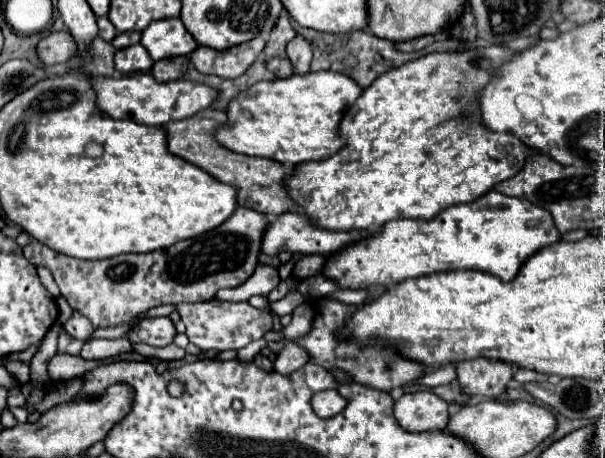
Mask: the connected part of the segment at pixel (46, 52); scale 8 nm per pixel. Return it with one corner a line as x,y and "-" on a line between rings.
51,32
37,44
37,56
45,66
63,64
75,56
77,48
67,32

